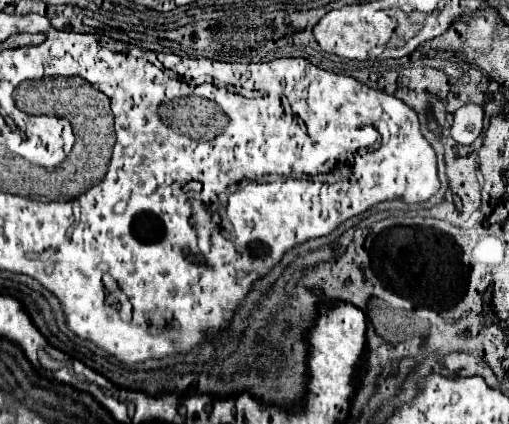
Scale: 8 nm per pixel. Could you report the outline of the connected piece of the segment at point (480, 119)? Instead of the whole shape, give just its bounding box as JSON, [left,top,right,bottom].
[446,105,484,145]

